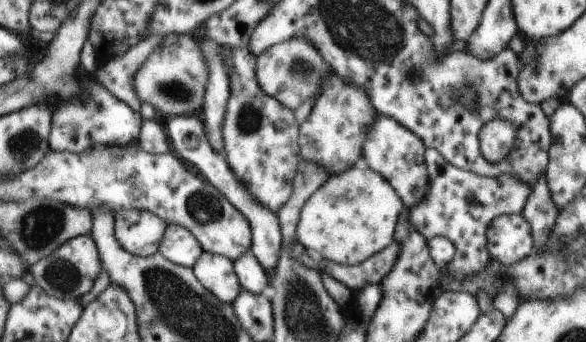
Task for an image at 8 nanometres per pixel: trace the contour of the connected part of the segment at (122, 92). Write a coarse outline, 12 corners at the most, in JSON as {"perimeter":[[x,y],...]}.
{"perimeter":[[165,35],[117,55],[97,74],[103,87],[145,119],[153,105],[139,101],[133,77],[145,59],[161,47]]}

